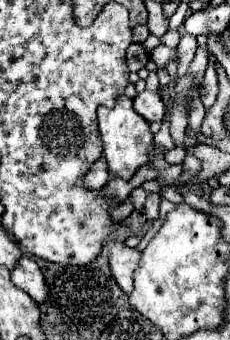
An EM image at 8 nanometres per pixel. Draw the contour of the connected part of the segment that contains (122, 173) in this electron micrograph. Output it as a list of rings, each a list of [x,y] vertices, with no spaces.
[[[124,95],[116,99],[116,105],[112,109],[98,107],[98,127],[100,127],[100,137],[104,141],[104,157],[108,161],[110,171],[128,181],[140,165],[148,163],[148,147],[152,143],[150,125],[140,115],[136,115],[132,99]]]

